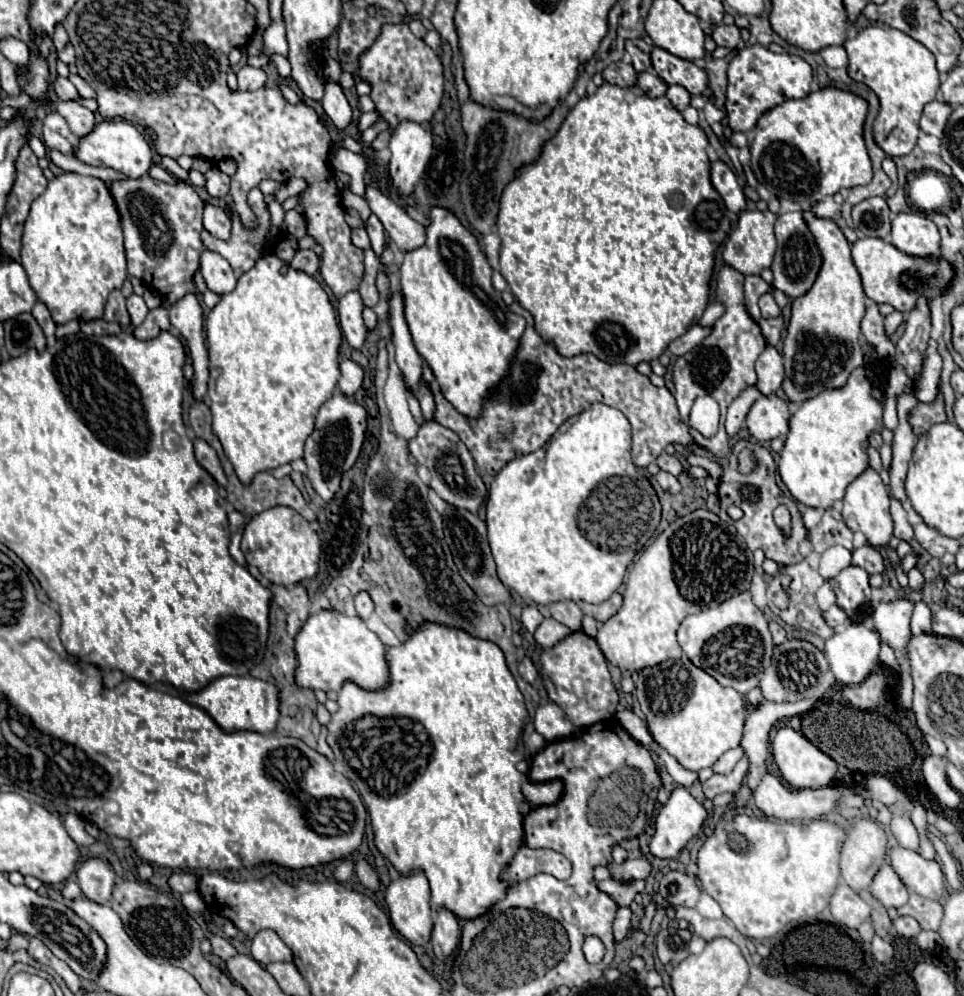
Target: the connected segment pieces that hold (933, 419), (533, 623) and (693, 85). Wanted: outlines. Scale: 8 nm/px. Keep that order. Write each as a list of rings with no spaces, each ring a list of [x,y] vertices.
[[[938,392],[938,396],[930,404],[918,402],[916,408],[912,408],[912,412],[908,414],[908,422],[912,424],[912,432],[916,432],[916,436],[928,432],[932,424],[946,422],[946,408],[944,408],[942,392]]]
[[[526,602],[524,610],[522,610],[522,624],[526,626],[526,630],[534,632],[542,620],[544,620],[544,616],[536,608],[536,602]]]
[[[664,48],[652,50],[652,66],[666,84],[680,84],[690,94],[706,94],[708,74],[690,60],[682,60]]]

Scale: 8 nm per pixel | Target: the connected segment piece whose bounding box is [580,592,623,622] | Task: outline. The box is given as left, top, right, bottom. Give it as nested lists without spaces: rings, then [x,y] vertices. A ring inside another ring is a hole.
[[[617,592],[602,602],[602,604],[588,604],[588,602],[580,602],[580,608],[584,614],[596,618],[598,622],[606,622],[608,618],[612,618],[623,604],[623,596]]]

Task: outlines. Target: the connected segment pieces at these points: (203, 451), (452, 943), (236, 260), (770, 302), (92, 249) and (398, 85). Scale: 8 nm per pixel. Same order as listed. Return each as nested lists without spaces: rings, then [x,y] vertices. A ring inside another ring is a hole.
[[[196,438],[196,440],[194,440],[194,452],[196,452],[198,464],[200,464],[220,486],[226,486],[228,480],[226,480],[226,476],[224,476],[224,470],[222,470],[222,466],[220,466],[220,460],[218,460],[216,452],[208,446],[208,442]]]
[[[450,910],[436,912],[430,942],[434,946],[436,958],[440,958],[440,960],[446,960],[458,948],[458,944],[460,944],[460,920]]]
[[[258,188],[250,190],[248,204],[252,206],[252,210],[256,212],[256,218],[258,218],[256,230],[246,230],[240,224],[240,218],[234,214],[230,240],[216,240],[210,236],[204,238],[206,248],[220,254],[222,258],[226,258],[230,262],[232,270],[236,272],[236,276],[250,270],[266,250],[272,250],[272,242],[268,240],[268,232],[272,228],[272,222],[270,222],[268,206],[264,202],[264,194]]]
[[[770,292],[760,296],[758,306],[760,306],[762,318],[778,318],[780,316],[780,308],[778,308],[778,304],[776,304],[776,300],[774,300],[774,296]]]
[[[64,172],[48,182],[44,194],[40,194],[30,206],[30,214],[24,224],[20,264],[28,274],[28,282],[36,298],[50,310],[54,324],[60,326],[70,320],[88,322],[102,318],[108,292],[120,288],[126,280],[126,256],[120,214],[114,206],[108,186],[98,178],[80,176],[74,172]]]
[[[382,24],[380,26],[380,36],[374,40],[370,50],[366,50],[360,56],[358,76],[370,84],[372,88],[370,98],[376,106],[376,112],[380,114],[380,120],[388,124],[388,128],[380,132],[376,140],[370,144],[374,158],[378,150],[388,146],[394,128],[402,120],[412,120],[424,126],[432,120],[442,100],[444,76],[442,76],[440,58],[422,38],[416,38],[410,32],[408,24]]]

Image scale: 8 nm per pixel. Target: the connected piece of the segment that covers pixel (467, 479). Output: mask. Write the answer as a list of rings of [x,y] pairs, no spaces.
[[[424,422],[418,430],[418,436],[410,442],[410,452],[418,464],[424,464],[430,470],[432,474],[430,486],[436,490],[436,494],[442,500],[446,500],[454,508],[464,508],[468,512],[478,514],[488,490],[476,472],[476,466],[468,448],[452,430],[440,426],[438,422]]]

